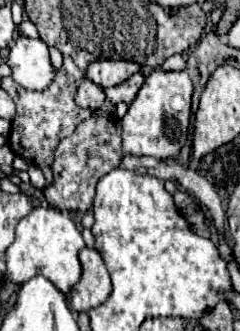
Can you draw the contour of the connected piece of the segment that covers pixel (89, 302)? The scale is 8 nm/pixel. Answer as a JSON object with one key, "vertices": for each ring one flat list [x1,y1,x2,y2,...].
{"vertices":[[82,249,80,263,82,263,82,277,68,293,70,309,76,313,90,311,102,305,112,289,108,269,96,249]]}

